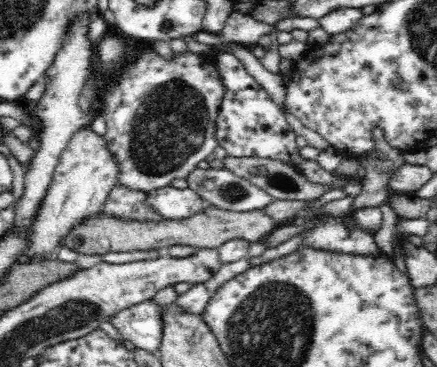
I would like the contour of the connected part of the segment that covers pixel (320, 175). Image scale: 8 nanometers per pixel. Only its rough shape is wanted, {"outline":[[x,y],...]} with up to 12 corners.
{"outline":[[232,53],[214,57],[224,96],[216,140],[236,158],[294,167],[308,182],[362,186],[306,160],[265,88]]}

